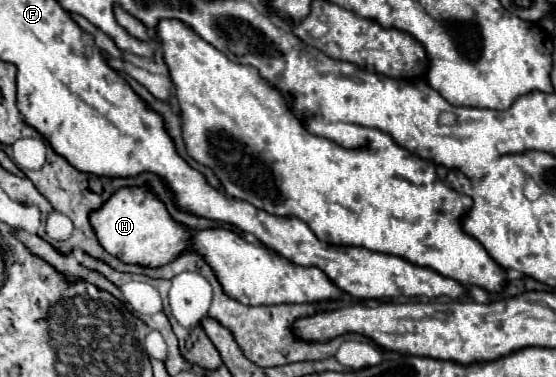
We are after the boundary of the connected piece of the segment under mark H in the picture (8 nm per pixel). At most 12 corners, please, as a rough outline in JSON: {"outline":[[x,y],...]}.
{"outline":[[148,185],[90,211],[122,263],[198,253],[244,305],[336,301],[344,291],[226,227],[174,221]]}

